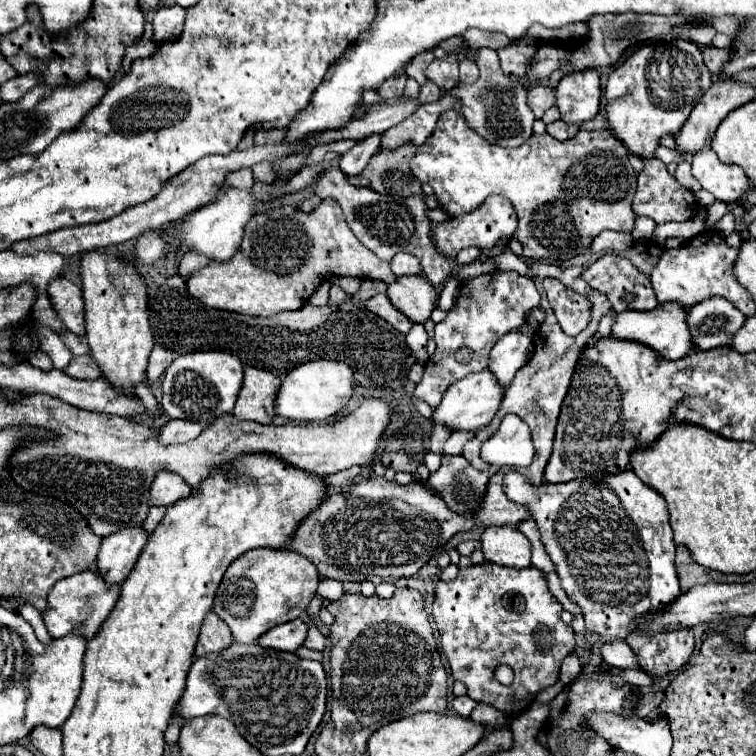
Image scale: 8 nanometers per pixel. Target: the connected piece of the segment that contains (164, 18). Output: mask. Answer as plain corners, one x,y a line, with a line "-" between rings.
161,7
155,11
153,17
153,37
157,41
171,41
177,39
183,31
185,21
185,9
181,7

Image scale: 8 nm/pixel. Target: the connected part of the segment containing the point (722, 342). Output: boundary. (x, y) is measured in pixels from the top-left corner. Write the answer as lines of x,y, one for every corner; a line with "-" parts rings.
709,297
693,305
687,321
695,339
695,349
705,351
729,345
729,337
741,329
745,319
747,317
723,297

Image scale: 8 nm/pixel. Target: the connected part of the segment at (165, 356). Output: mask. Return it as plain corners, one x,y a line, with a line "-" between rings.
155,345
155,349
151,351
151,357
149,357
149,367
147,367
147,379
149,381
157,381
163,371
171,365
171,361
175,359
175,353
161,347
161,345

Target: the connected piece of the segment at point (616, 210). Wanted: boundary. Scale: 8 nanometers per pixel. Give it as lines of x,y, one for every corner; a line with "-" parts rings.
447,111
439,117
431,137
421,147
417,147
409,167
417,181
433,187
439,209
443,209
449,217
461,217
473,211
489,195
501,195
509,199
519,219
519,227
513,237
523,245
523,255
529,259
549,259
555,263
571,261
573,257
581,255
601,231
613,229
631,233
635,225
631,199
637,189
637,177
629,163
629,149
619,143
619,139
609,129
579,131
567,141
557,141
547,133
531,135
531,139
521,147
503,149
473,131
465,117
455,111

